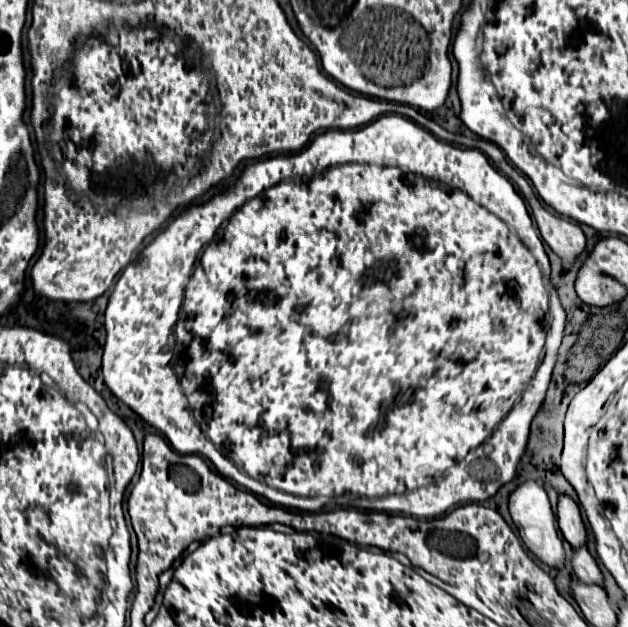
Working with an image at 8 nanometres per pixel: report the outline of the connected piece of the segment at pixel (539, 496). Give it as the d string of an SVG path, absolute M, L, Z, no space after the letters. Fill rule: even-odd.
M532 479L520 483L508 497L508 509L512 515L514 525L518 527L518 533L524 541L524 545L536 555L540 557L546 565L550 567L560 567L564 563L564 549L562 549L562 541L558 537L558 525L556 525L556 515L550 507L548 495L544 491L544 487Z

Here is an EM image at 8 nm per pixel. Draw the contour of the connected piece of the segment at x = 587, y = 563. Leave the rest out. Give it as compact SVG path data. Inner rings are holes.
M574 547L572 549L572 559L570 559L572 571L578 579L582 579L584 583L594 583L594 585L602 585L602 573L594 561L594 557L588 553L586 547Z

